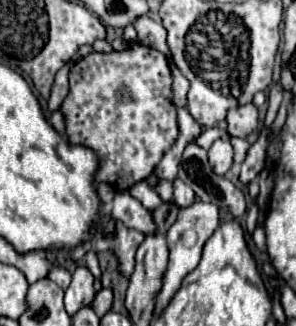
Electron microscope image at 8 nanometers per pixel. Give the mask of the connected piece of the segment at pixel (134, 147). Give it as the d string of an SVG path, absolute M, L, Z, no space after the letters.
M134 43L128 51L92 53L74 63L70 93L60 111L66 119L68 141L98 153L100 171L96 181L110 183L116 191L124 191L152 175L178 137L168 59L140 43Z

